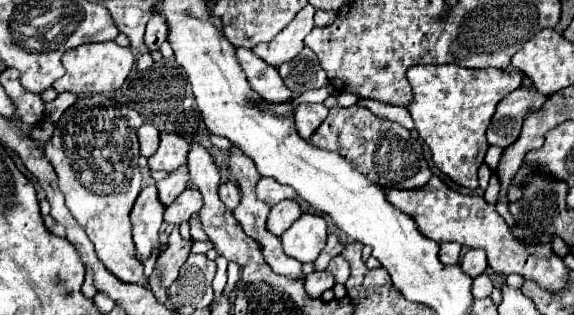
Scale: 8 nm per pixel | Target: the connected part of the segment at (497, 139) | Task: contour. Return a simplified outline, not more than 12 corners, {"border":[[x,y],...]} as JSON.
{"border":[[532,89],[504,97],[490,121],[488,143],[514,143],[530,109],[548,97]]}

